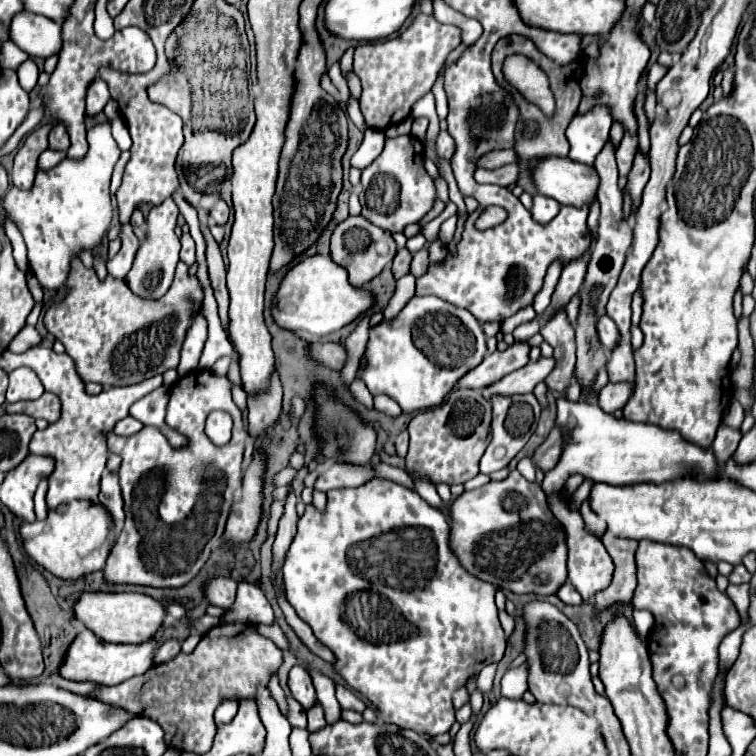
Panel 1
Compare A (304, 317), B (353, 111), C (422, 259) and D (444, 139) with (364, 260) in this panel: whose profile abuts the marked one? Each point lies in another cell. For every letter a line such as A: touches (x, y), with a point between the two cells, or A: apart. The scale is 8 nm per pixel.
A: touches (347, 272)
B: apart
C: apart
D: apart

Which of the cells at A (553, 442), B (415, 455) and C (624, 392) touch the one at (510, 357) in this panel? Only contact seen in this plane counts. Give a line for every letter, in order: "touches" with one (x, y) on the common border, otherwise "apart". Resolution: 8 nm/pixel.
A: apart
B: touches (468, 388)
C: apart

